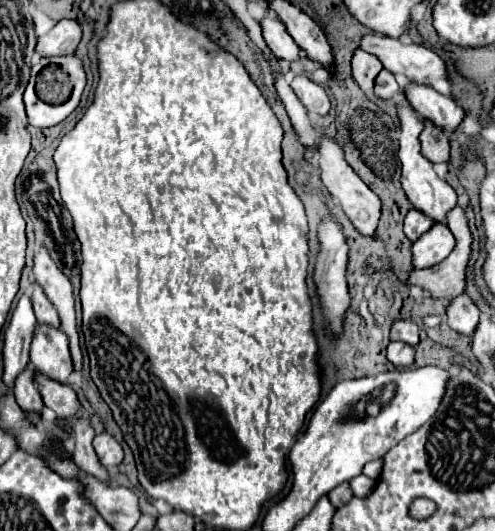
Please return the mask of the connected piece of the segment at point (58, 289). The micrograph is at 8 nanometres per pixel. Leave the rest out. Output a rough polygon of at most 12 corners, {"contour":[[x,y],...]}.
{"contour":[[46,246],[34,256],[34,282],[44,290],[70,338],[74,368],[82,366],[72,284]]}

